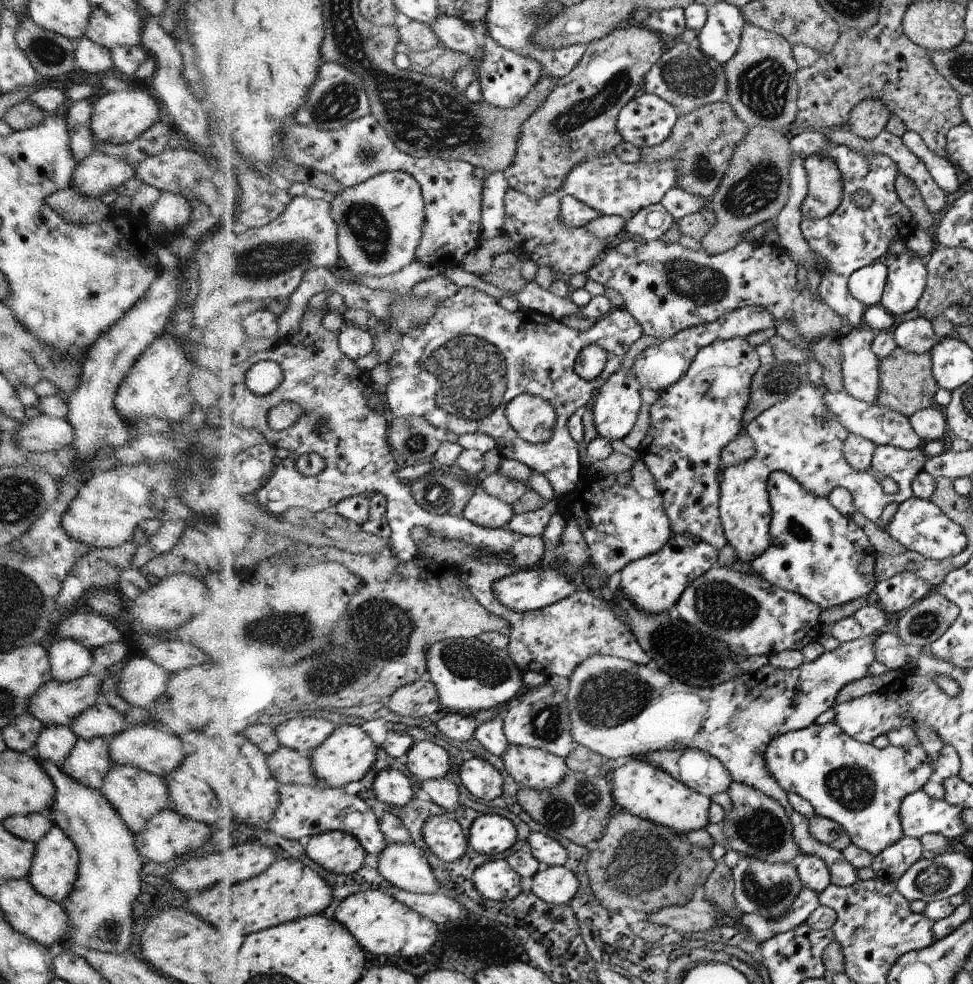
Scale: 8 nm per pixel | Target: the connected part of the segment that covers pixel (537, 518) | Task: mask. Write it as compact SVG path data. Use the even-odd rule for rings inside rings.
M554 498L542 506L540 510L536 510L536 512L515 514L506 528L516 532L516 534L522 534L522 536L542 537L550 518L556 513L558 513L558 503Z

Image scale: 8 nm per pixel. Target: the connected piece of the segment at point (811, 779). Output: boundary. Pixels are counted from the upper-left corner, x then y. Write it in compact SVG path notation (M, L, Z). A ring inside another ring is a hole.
M835 722L787 732L774 740L765 754L770 776L787 793L797 794L812 804L816 815L834 820L846 830L852 843L874 856L880 855L885 848L896 844L904 833L901 823L901 804L913 792L920 791L931 778L935 778L933 760L922 748L921 743L910 748L888 745L879 749L873 743L857 741Z

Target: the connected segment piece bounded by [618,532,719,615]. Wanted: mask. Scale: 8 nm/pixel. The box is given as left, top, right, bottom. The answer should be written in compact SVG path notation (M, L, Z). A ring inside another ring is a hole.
M690 532L682 536L676 534L660 552L635 560L624 567L620 571L621 581L618 588L624 592L626 600L630 600L638 610L646 614L668 613L672 607L677 606L686 587L717 564L718 551L705 540L692 536Z

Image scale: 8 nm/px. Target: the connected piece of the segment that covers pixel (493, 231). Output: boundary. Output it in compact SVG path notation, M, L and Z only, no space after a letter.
M503 171L492 172L484 179L484 188L482 188L481 236L485 239L502 235L504 196L509 187Z

